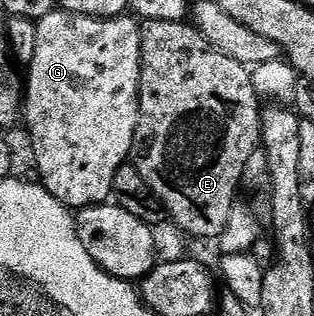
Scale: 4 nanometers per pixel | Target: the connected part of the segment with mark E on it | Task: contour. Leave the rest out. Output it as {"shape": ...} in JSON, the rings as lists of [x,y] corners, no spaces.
{"shape":[[[147,21],[140,28],[140,116],[132,142],[132,153],[130,156],[131,166],[142,173],[142,181],[150,185],[150,189],[160,199],[166,208],[166,215],[171,222],[175,223],[185,236],[193,235],[196,241],[219,240],[220,235],[227,229],[231,221],[232,212],[237,206],[236,190],[244,183],[244,170],[246,161],[261,146],[260,142],[260,113],[262,100],[256,94],[252,84],[252,72],[249,68],[243,67],[238,61],[218,53],[206,37],[191,22],[185,21],[175,23],[174,21]]]}

